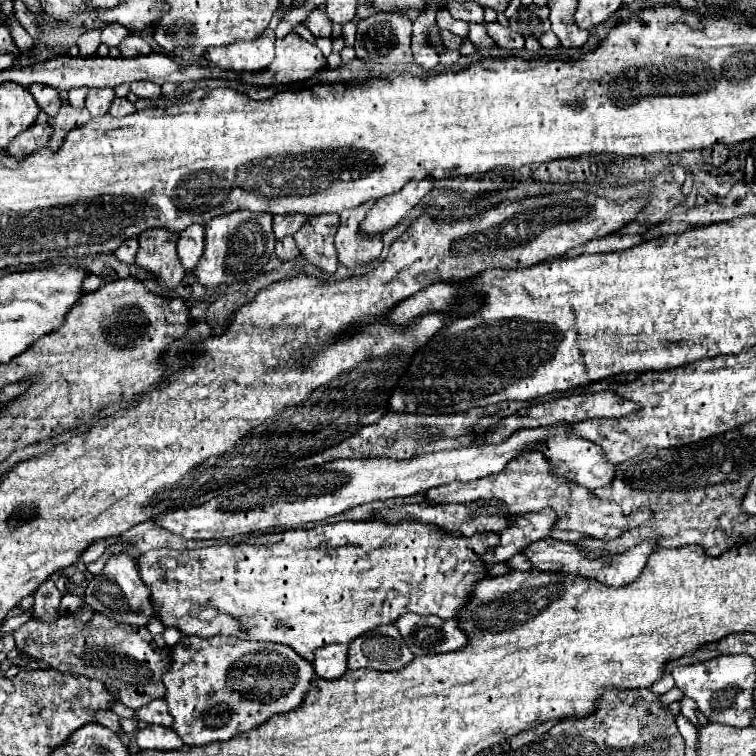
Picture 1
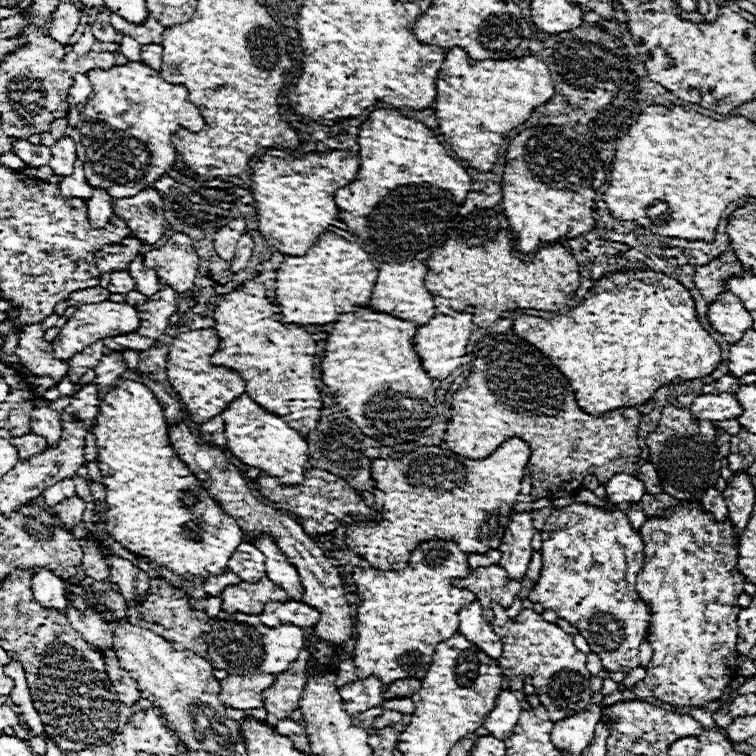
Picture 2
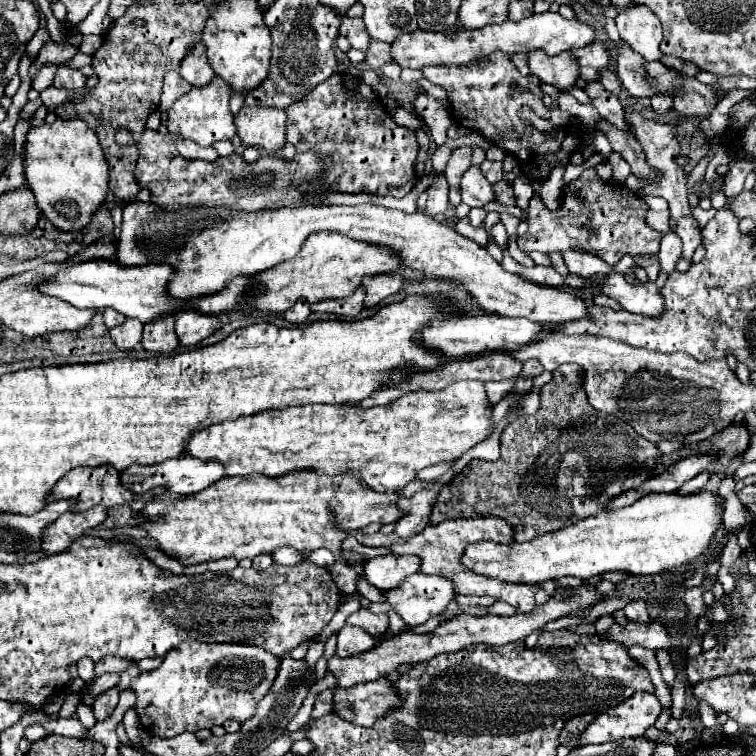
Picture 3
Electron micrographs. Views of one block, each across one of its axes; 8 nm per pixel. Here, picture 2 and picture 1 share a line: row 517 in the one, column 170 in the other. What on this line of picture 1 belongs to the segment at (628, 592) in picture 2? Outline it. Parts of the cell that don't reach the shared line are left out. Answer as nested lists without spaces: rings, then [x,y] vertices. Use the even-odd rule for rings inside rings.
[[[370,520],[370,522],[336,522],[336,524],[320,524],[310,530],[286,530],[286,532],[276,532],[276,534],[264,534],[250,538],[246,542],[230,542],[224,546],[216,548],[202,548],[202,550],[148,550],[140,558],[140,576],[148,584],[152,592],[152,604],[154,612],[160,616],[164,626],[176,626],[184,634],[194,634],[194,636],[238,636],[244,640],[268,640],[268,642],[280,642],[290,648],[294,648],[302,658],[308,662],[314,660],[314,650],[326,644],[350,644],[364,632],[370,632],[370,628],[378,628],[384,624],[396,624],[398,616],[406,612],[414,612],[420,616],[434,614],[442,620],[454,620],[460,612],[470,602],[470,592],[478,580],[488,578],[488,566],[482,556],[486,550],[492,550],[500,544],[500,536],[496,532],[476,532],[474,536],[462,536],[448,532],[444,528],[432,526],[432,524],[420,524],[420,522],[398,522],[398,524],[388,524],[380,520]]]

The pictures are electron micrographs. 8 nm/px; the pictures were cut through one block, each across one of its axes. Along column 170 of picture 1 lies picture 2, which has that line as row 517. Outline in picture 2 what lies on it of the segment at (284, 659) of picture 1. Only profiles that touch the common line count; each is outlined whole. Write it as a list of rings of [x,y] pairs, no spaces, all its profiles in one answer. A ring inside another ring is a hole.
[[[682,502],[666,518],[648,518],[640,526],[640,538],[644,540],[644,566],[638,574],[636,590],[652,610],[648,640],[654,650],[646,666],[644,682],[660,702],[672,706],[702,706],[704,702],[720,698],[726,686],[738,676],[736,658],[740,654],[736,650],[736,618],[740,606],[736,598],[744,592],[744,576],[736,568],[738,540],[734,536],[734,526],[730,520],[716,522],[698,502]]]

